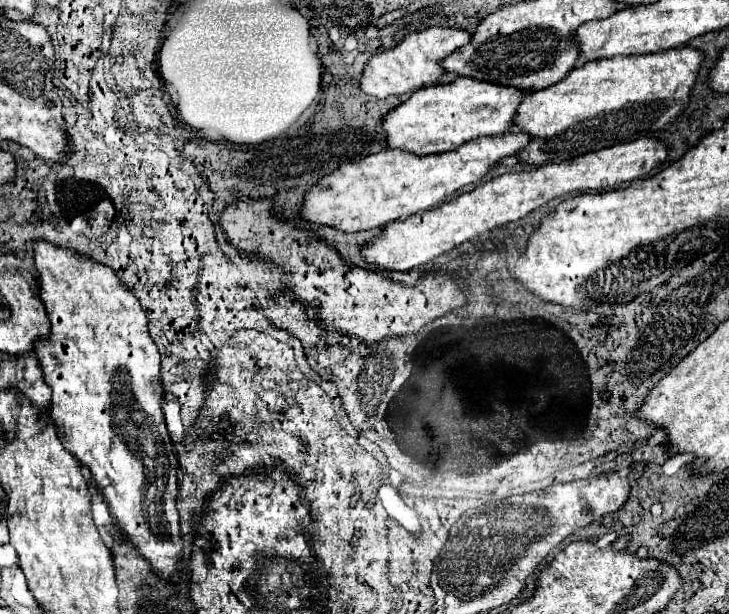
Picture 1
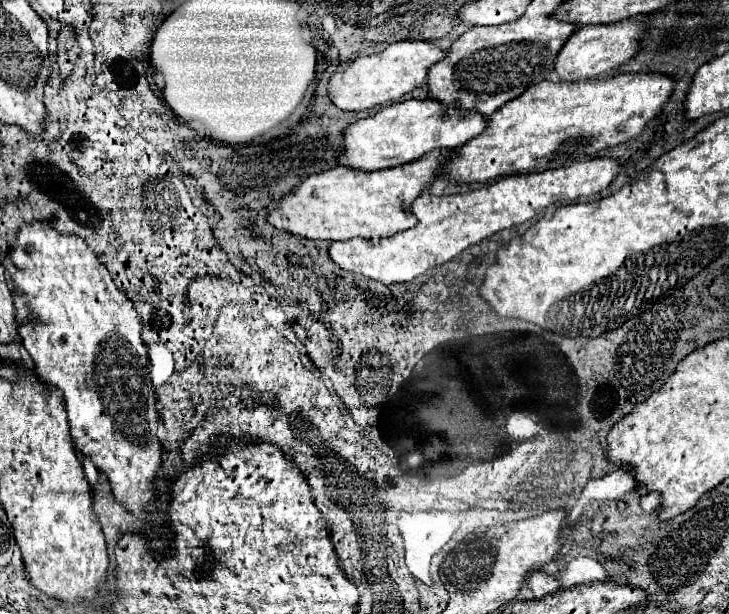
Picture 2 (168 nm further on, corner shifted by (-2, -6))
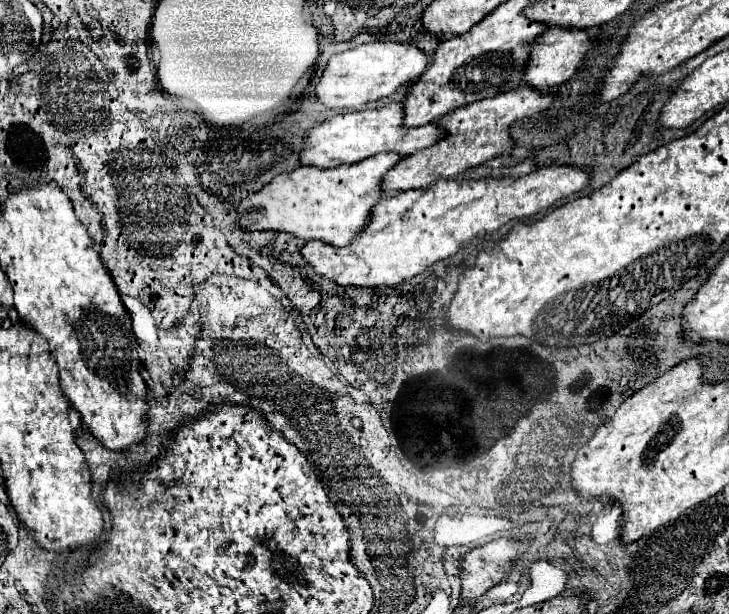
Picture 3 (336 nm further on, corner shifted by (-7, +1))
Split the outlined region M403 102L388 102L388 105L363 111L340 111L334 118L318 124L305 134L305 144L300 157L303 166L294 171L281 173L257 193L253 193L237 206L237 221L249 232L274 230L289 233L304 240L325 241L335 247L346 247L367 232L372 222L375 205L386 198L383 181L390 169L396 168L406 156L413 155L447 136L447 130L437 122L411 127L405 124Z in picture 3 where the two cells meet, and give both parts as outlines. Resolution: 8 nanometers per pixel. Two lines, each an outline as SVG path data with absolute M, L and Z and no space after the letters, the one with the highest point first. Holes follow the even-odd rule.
M388 102L388 105L363 111L340 111L334 118L318 124L305 134L305 144L300 157L303 166L334 168L339 165L354 165L357 162L379 156L383 152L413 155L447 136L447 130L437 122L411 127L405 124L405 108L403 102Z
M383 152L379 156L334 168L300 166L276 176L257 193L237 206L237 221L249 232L274 230L304 240L325 241L335 247L346 247L367 232L375 205L386 198L383 181L390 169L406 159L401 153Z

